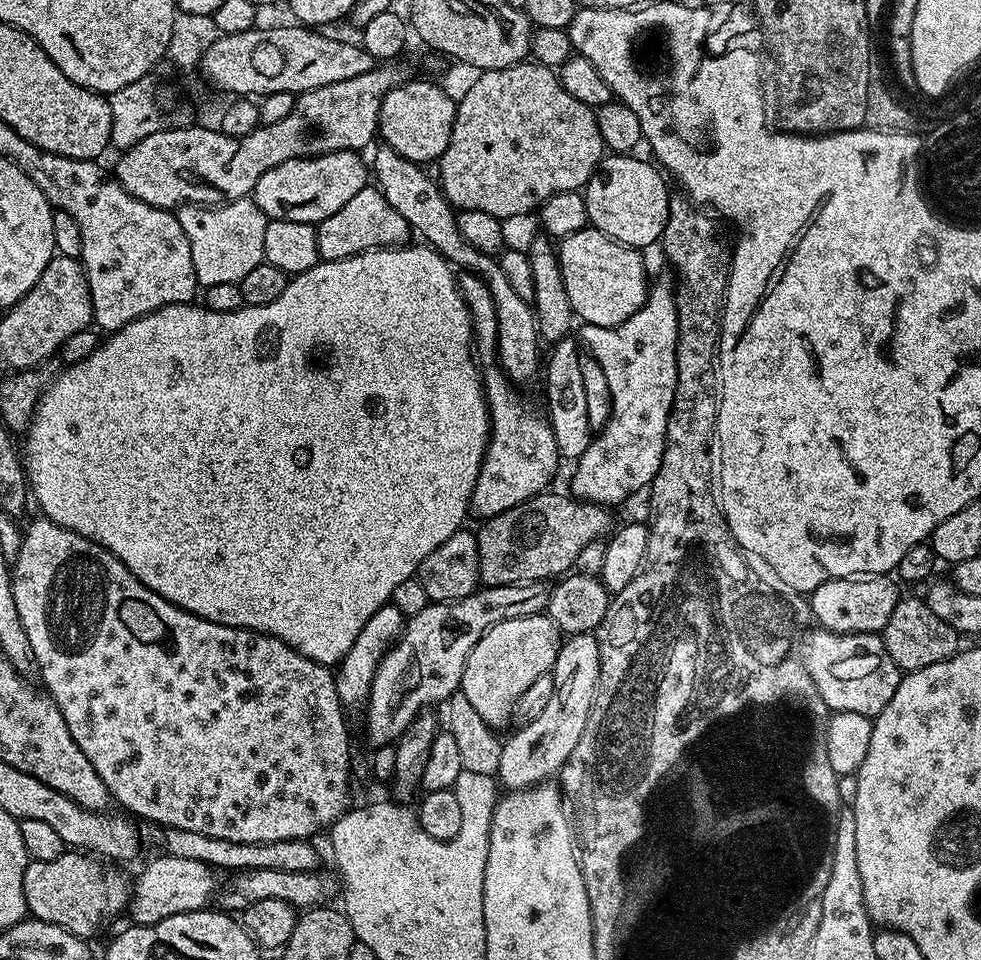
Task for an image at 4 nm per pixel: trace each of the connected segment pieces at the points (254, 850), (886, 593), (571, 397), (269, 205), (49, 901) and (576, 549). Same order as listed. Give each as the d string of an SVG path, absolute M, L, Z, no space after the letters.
M164 828L163 851L178 858L194 858L198 862L213 869L232 868L231 870L247 870L250 868L269 868L270 870L286 870L287 872L317 871L320 856L316 848L308 840L279 840L265 844L231 844L222 838L210 838L206 834L198 834L194 830L181 828Z
M881 574L879 576L861 576L859 578L838 578L837 580L827 580L822 582L812 593L810 593L810 600L812 600L812 612L810 608L810 616L817 621L815 622L819 627L825 628L827 632L871 632L873 634L883 633L886 622L890 622L890 614L894 614L894 606L898 606L898 602L902 599L902 592L896 589L897 581L888 574Z
M569 338L561 340L559 344L555 345L551 349L552 353L547 353L546 367L542 372L542 380L544 376L544 392L548 395L548 409L546 409L546 415L548 422L551 424L554 430L554 440L558 442L558 450L561 457L565 461L575 462L580 459L582 454L586 454L586 450L590 446L590 442L593 438L592 427L586 415L586 389L582 386L582 366L580 365L580 357L582 355L581 349L576 349L577 341Z
M331 152L304 160L287 160L258 178L251 199L269 220L321 224L330 214L342 210L358 190L369 187L370 168L362 157L360 152Z
M65 850L50 862L32 860L26 866L24 889L29 913L42 922L64 927L76 936L91 938L107 916L112 916L130 900L124 876L112 868L103 868L99 859L79 850Z
M552 491L531 496L526 502L483 521L484 529L476 532L481 585L493 588L555 581L575 565L578 554L590 542L609 535L613 524L605 505L579 501L568 494L559 496Z

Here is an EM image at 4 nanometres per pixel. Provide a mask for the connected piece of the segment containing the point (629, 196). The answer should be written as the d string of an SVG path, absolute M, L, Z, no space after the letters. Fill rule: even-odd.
M636 154L605 155L582 191L591 227L628 248L645 250L663 237L670 191L660 177L661 169L655 163L647 164L638 157Z

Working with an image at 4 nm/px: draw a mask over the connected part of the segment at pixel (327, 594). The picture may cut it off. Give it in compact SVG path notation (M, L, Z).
M412 247L381 248L371 252L359 252L357 256L351 256L349 260L325 260L315 264L310 270L295 273L289 279L286 290L282 290L282 294L278 294L278 298L274 298L274 302L269 304L250 304L233 312L215 312L196 302L172 304L158 312L149 312L148 315L127 324L119 332L111 333L90 357L76 364L67 365L64 368L65 372L53 384L51 381L45 387L44 394L40 398L40 405L32 416L32 425L28 427L26 433L28 441L25 442L24 448L22 446L22 460L26 465L31 495L40 503L40 508L44 511L41 513L58 526L77 532L82 538L93 540L98 546L110 550L114 558L118 558L132 571L138 582L145 584L154 594L166 598L166 602L215 624L245 628L251 632L261 632L264 636L277 636L282 642L298 650L298 654L314 662L329 666L339 665L344 655L350 650L350 646L354 646L354 638L362 634L362 626L366 626L366 622L370 622L370 618L378 614L383 604L393 599L392 595L411 576L413 579L419 573L422 562L427 556L434 554L434 550L438 550L438 546L442 546L446 538L450 538L455 532L465 527L464 519L469 519L470 516L474 486L482 470L484 451L488 449L488 438L492 430L492 420L488 416L488 405L482 383L482 368L476 365L476 360L472 357L472 352L474 353L472 315L466 306L464 295L460 292L457 273L453 265L437 254L433 248Z

